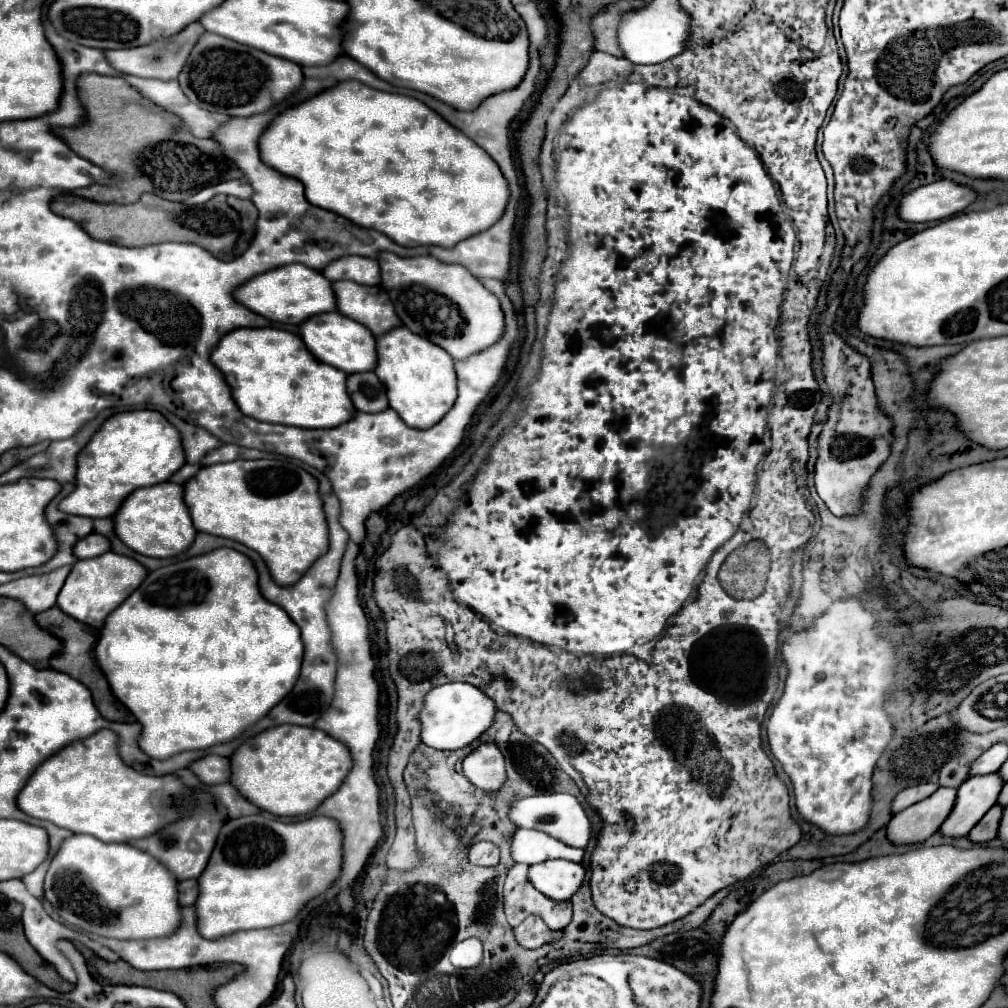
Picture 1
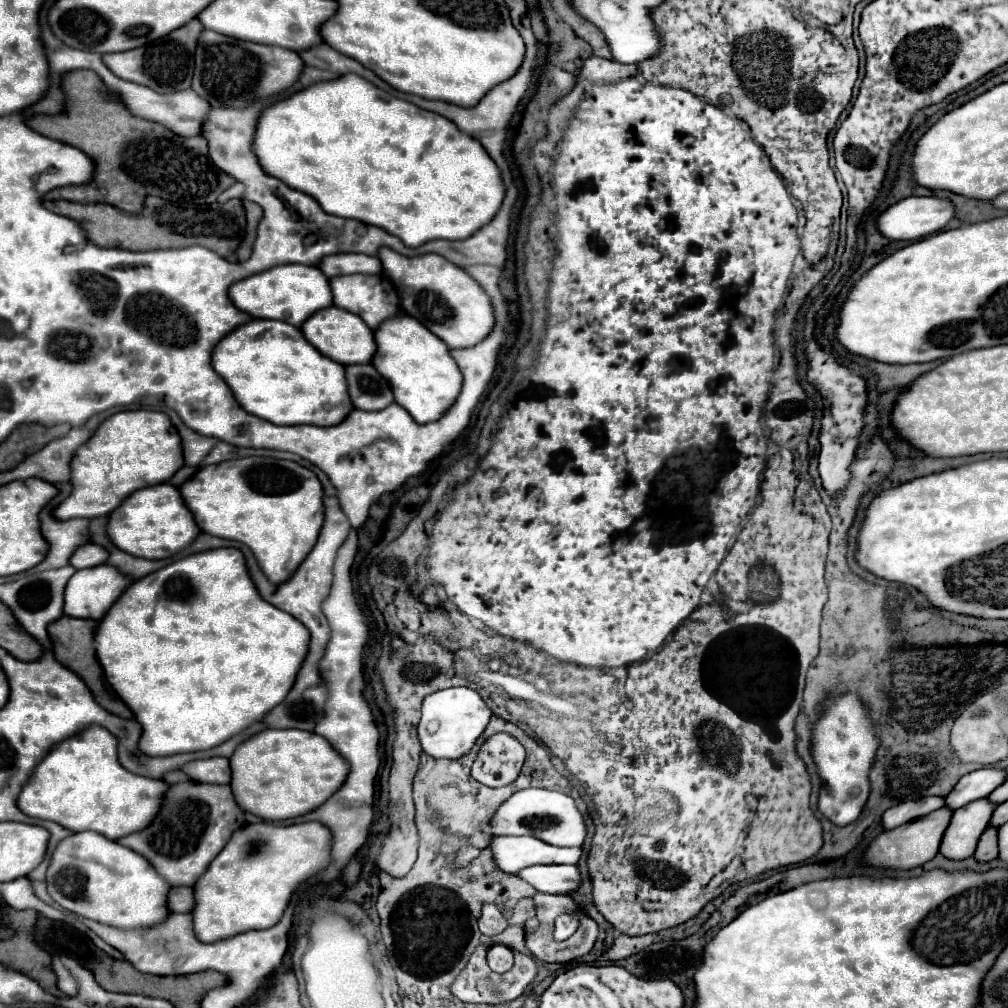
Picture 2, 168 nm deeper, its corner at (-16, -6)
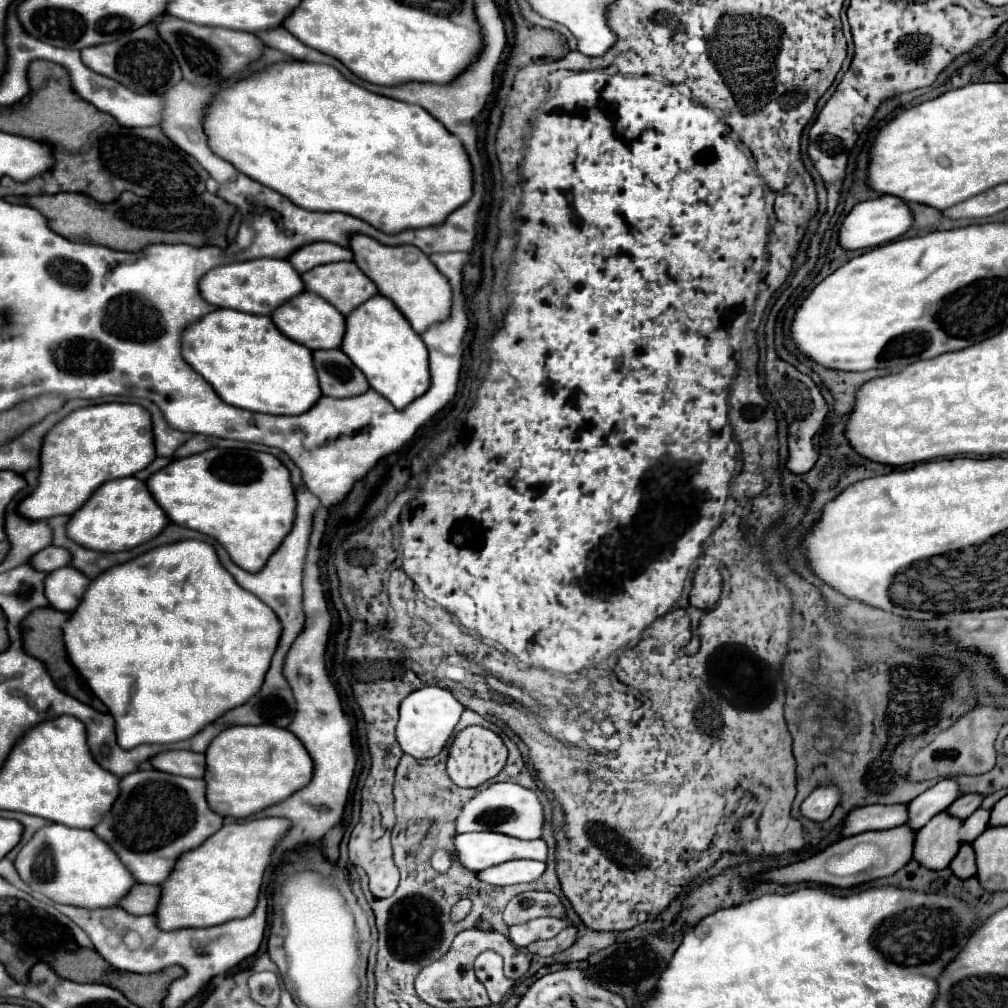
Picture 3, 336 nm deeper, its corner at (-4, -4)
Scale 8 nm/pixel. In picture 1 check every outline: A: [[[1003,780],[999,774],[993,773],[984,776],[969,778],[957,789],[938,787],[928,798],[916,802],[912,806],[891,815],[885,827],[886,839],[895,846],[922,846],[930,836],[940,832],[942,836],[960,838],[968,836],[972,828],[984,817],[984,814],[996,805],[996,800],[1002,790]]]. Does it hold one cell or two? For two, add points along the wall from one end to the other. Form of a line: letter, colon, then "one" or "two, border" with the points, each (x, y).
A: two, border (957, 789), (955, 802), (939, 825), (938, 830)

